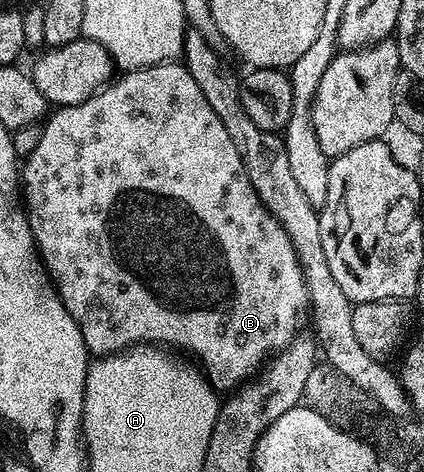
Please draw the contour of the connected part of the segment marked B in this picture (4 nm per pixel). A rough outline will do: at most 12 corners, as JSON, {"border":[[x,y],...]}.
{"border":[[121,72],[22,161],[89,354],[232,391],[308,288],[202,87]]}

